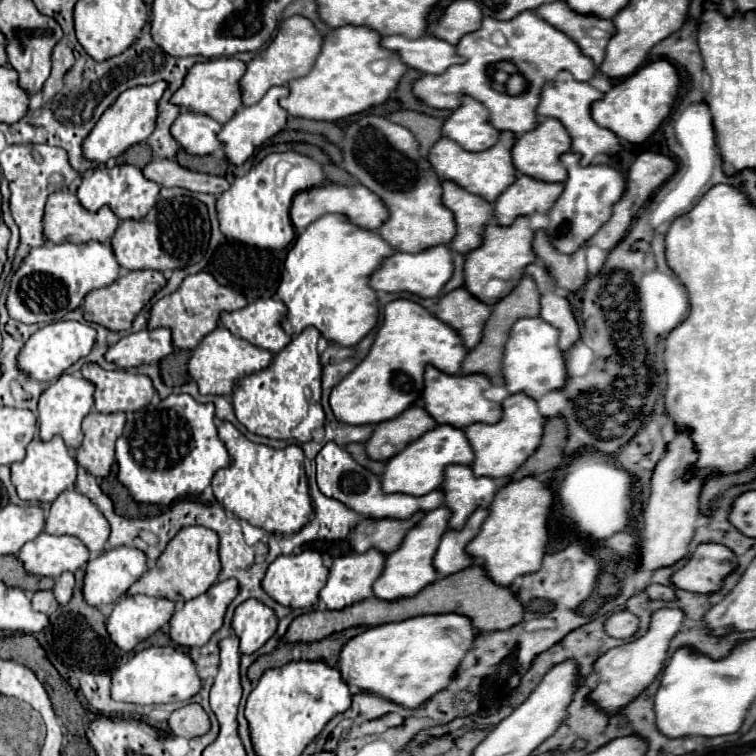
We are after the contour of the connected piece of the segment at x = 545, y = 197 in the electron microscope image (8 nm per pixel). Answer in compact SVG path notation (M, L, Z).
M520 175L498 199L494 205L494 221L502 227L514 223L520 215L548 213L554 201L562 193L562 183L544 183L534 181L532 177Z

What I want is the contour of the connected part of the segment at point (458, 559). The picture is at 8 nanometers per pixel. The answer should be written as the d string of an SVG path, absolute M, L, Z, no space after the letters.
M476 509L470 519L466 521L464 529L454 531L448 529L438 545L438 551L434 555L434 569L438 571L438 575L446 577L452 573L458 573L462 569L468 569L474 561L472 557L466 555L466 545L478 535L478 529L482 527L482 521L486 519L486 509Z

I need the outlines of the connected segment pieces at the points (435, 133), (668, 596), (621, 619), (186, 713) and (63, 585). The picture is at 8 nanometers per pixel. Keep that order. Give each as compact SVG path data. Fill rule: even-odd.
M396 111L388 119L394 121L396 125L410 129L410 133L414 133L416 141L420 143L422 157L426 157L432 145L442 137L442 119L436 119L430 115L422 115L416 111Z
M650 585L646 589L646 595L650 599L664 599L664 601L672 601L674 599L674 591L672 587L666 587L666 585Z
M616 611L612 613L606 623L604 629L610 637L618 637L618 639L630 639L636 629L638 629L638 617L628 613L628 611Z
M192 703L182 709L176 709L170 715L168 725L174 735L184 737L184 739L194 739L194 737L204 735L210 729L210 719L198 703Z
M62 573L58 579L56 579L56 585L52 589L56 601L60 605L64 605L66 601L70 601L72 597L72 589L74 589L74 575L72 573Z

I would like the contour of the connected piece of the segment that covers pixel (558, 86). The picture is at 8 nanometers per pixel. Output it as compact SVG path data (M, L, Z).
M562 71L562 73L558 73L556 79L548 81L542 87L540 103L538 103L538 109L536 109L536 113L540 117L554 117L566 127L568 135L572 137L572 151L580 155L582 165L590 165L592 157L598 155L598 153L614 155L614 153L618 153L622 149L618 137L612 131L602 129L600 125L596 125L592 115L590 115L590 105L594 101L598 101L598 99L602 99L602 93L598 89L594 89L590 83L576 81L568 71Z

